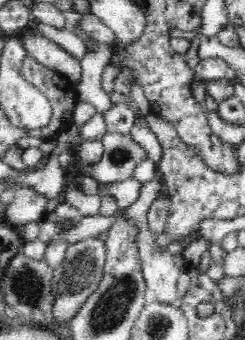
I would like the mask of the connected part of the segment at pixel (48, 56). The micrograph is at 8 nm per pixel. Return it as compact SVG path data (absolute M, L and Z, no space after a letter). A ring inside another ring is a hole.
M27 26L16 36L21 41L26 54L35 58L41 66L59 72L73 85L80 82L83 74L81 61L65 50L65 47L39 34L33 26Z

